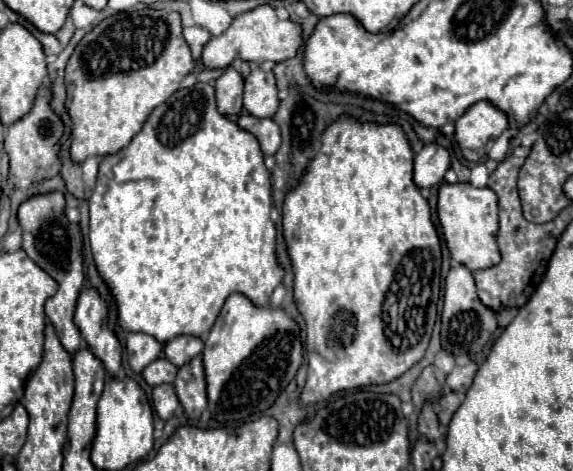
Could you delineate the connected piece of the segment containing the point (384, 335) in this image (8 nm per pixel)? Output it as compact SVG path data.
M342 117L340 121L332 123L322 133L322 149L316 153L316 157L310 161L306 175L302 177L300 185L286 195L284 207L282 207L282 233L288 247L288 257L292 261L294 269L294 301L300 311L300 315L306 321L306 355L308 355L308 377L306 385L300 393L300 403L304 405L316 405L322 399L328 399L330 395L344 391L344 389L356 389L366 385L380 385L390 383L398 379L402 373L406 373L412 365L416 365L428 347L434 321L436 321L436 303L440 297L440 239L436 233L436 227L432 225L432 215L428 201L420 195L418 187L412 181L412 161L414 153L410 149L410 143L402 131L402 127L396 125L376 125L376 123L360 123L352 121L348 117Z

